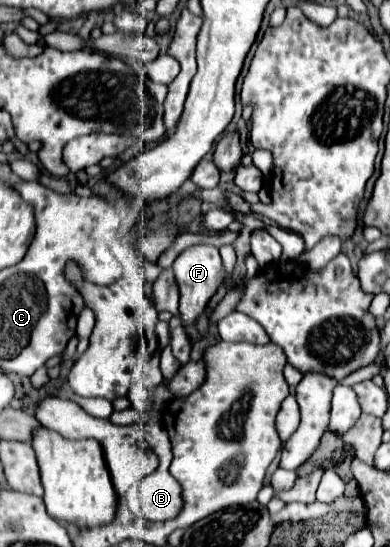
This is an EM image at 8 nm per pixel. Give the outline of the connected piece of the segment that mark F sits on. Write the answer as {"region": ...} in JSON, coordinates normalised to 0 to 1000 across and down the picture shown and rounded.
{"region":[[[492,448],[492,452],[472,455],[451,470],[441,488],[446,488],[451,514],[462,521],[462,580],[441,580],[436,598],[449,600],[456,594],[477,598],[477,594],[497,590],[503,580],[513,580],[523,572],[533,547],[554,536],[554,528],[564,525],[564,517],[574,514],[579,503],[569,492],[569,473],[564,473],[559,452],[544,452],[544,448]]]}

